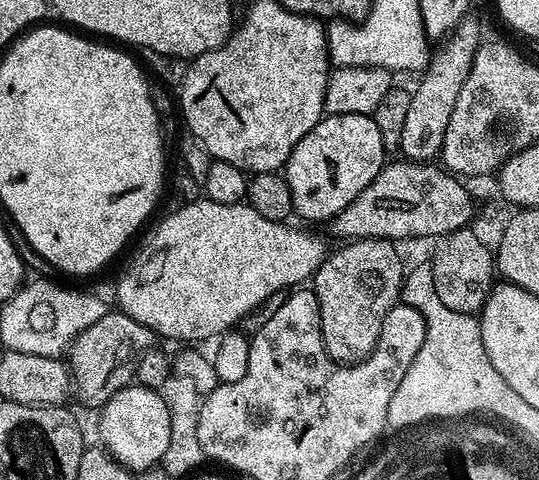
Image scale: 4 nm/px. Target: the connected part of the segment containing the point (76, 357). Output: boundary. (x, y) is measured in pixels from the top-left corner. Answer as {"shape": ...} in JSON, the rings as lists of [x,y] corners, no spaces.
{"shape":[[[109,310],[94,326],[86,326],[66,353],[66,363],[72,377],[74,396],[88,408],[99,410],[118,390],[133,383],[136,363],[141,354],[154,344],[154,333],[142,322],[134,322],[125,312]]]}

